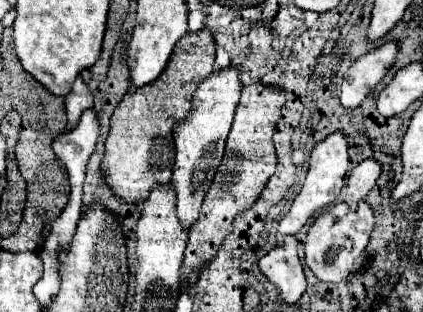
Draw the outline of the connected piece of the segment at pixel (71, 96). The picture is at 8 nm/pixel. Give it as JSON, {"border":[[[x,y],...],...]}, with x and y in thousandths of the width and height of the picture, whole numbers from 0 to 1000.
{"border":[[[182,244],[182,256],[173,263],[168,295],[154,308],[154,346],[158,346],[158,372],[163,372],[163,397],[158,404],[177,404],[182,378],[196,353],[220,340],[220,301],[215,288],[201,276],[201,263],[191,256],[191,244]]]}

